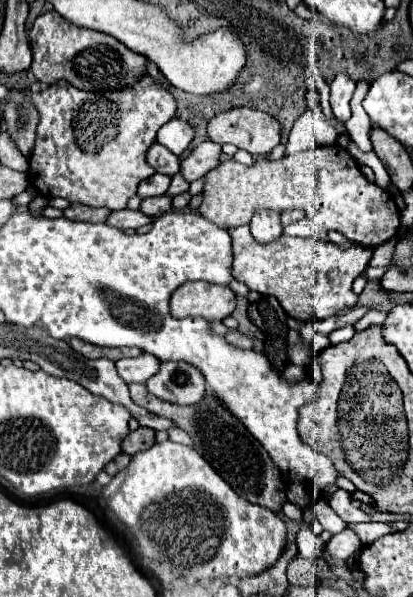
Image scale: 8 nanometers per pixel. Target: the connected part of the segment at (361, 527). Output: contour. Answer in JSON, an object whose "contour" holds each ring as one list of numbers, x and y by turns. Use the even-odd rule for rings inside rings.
{"contour":[[369,522,369,524,349,524,361,538,363,544,371,544,375,542,377,538,385,536,385,534,393,534,397,532,393,526,389,524,383,524,383,522]]}

